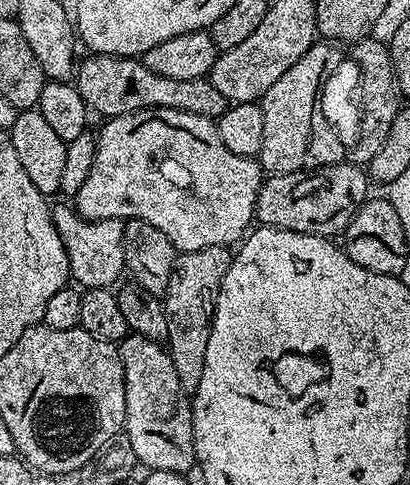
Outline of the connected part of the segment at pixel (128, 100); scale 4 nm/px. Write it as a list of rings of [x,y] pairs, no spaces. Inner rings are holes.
[[[95,53],[87,57],[89,59],[79,60],[74,72],[74,85],[89,109],[95,114],[97,111],[103,117],[145,111],[148,107],[161,107],[194,113],[215,121],[230,106],[230,100],[218,93],[218,89],[214,89],[211,78],[177,81],[171,77],[158,77],[154,69],[146,69],[146,65],[136,57]]]

